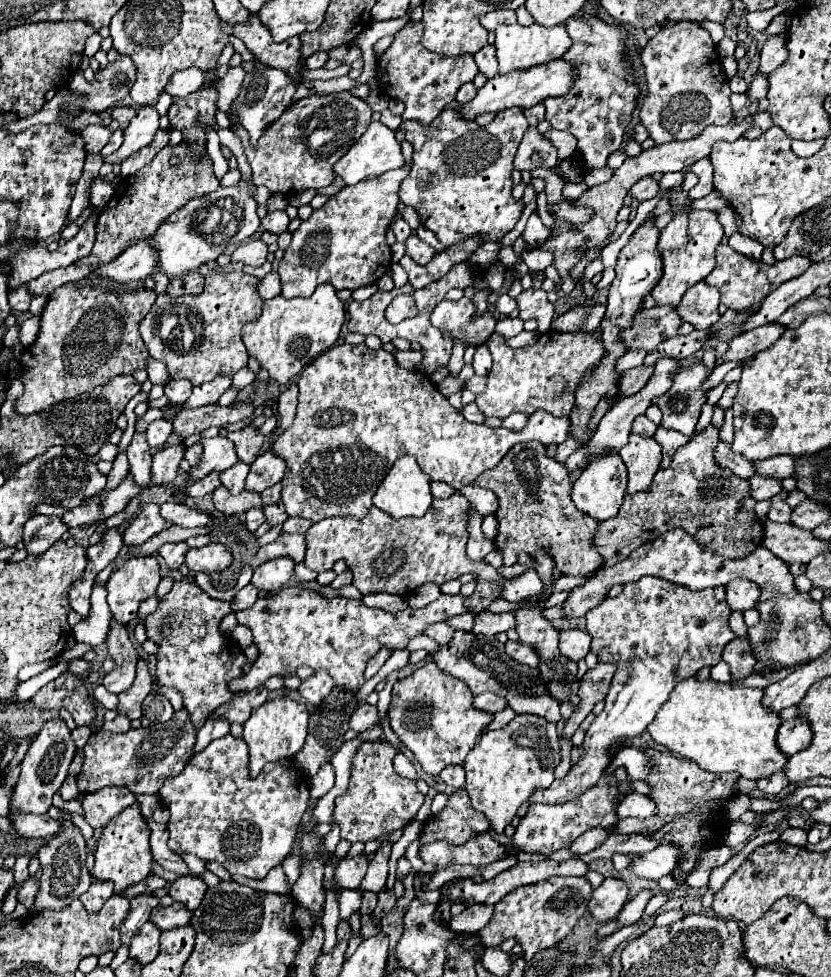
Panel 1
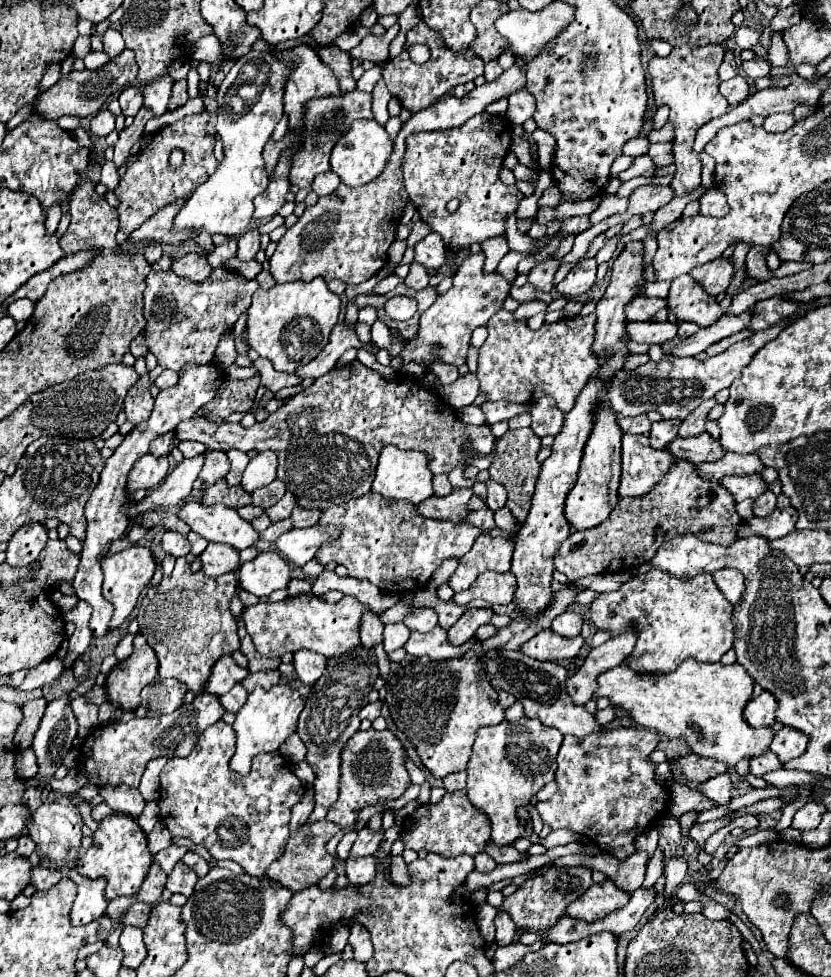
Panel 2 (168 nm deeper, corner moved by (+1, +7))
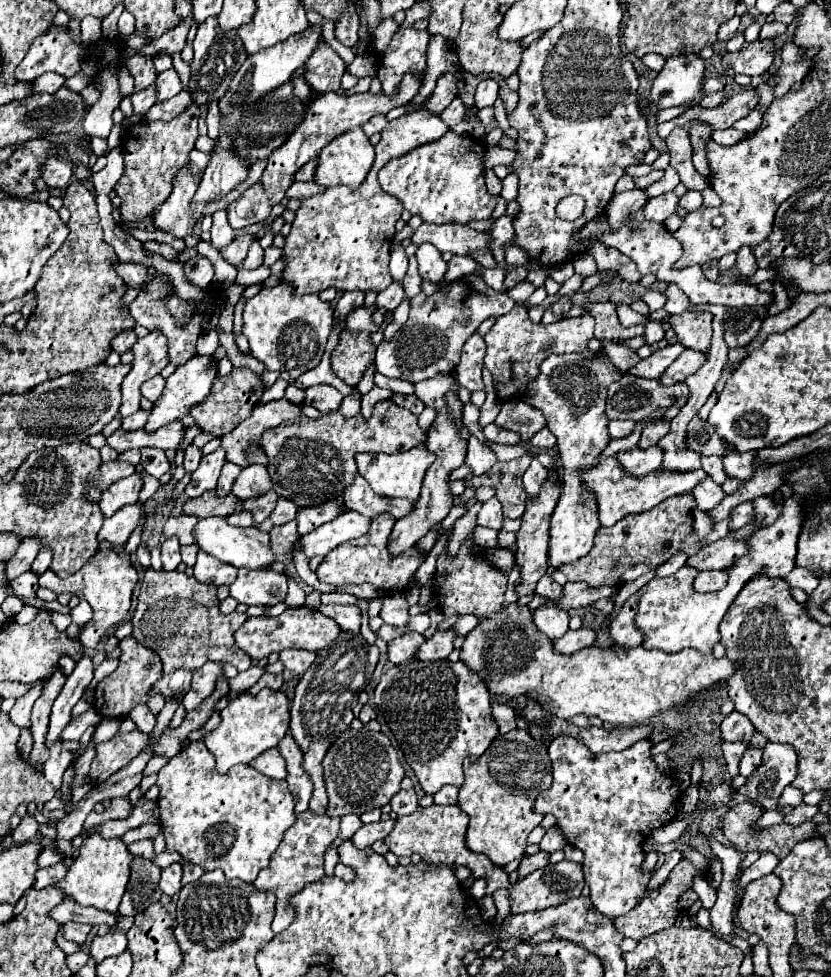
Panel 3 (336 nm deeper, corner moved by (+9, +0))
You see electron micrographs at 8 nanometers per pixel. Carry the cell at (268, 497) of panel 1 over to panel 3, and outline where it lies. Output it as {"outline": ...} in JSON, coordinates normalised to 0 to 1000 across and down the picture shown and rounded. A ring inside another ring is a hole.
{"outline":[[[326,502],[326,504],[321,504],[321,506],[312,508],[312,510],[295,512],[295,514],[292,514],[292,520],[304,526],[307,536],[314,536],[314,534],[316,534],[319,530],[324,530],[324,526],[329,524],[331,514],[333,514],[333,506]]]}

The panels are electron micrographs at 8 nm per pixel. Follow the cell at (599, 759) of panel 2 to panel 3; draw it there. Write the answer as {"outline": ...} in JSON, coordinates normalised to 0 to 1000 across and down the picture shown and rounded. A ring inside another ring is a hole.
{"outline":[[[673,753],[661,762],[661,776],[665,782],[665,805],[663,809],[653,811],[644,821],[644,831],[649,833],[665,833],[670,837],[670,845],[680,854],[687,866],[702,870],[702,893],[704,905],[711,909],[711,923],[718,933],[728,936],[730,940],[742,940],[755,936],[769,919],[776,917],[779,905],[786,893],[774,890],[774,862],[779,856],[791,850],[793,845],[807,841],[817,831],[819,809],[810,794],[798,792],[783,776],[783,757],[769,757],[759,766],[750,770],[730,770],[730,772],[714,772],[702,759],[692,755]]]}

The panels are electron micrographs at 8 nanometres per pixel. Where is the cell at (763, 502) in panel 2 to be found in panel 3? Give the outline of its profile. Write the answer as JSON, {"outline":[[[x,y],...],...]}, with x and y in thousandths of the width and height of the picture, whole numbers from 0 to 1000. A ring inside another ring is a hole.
{"outline":[[[894,514],[892,518],[887,518],[880,526],[877,526],[877,542],[887,542],[887,540],[894,540],[899,536],[904,536],[909,530],[909,524],[906,524],[906,516],[904,514]]]}

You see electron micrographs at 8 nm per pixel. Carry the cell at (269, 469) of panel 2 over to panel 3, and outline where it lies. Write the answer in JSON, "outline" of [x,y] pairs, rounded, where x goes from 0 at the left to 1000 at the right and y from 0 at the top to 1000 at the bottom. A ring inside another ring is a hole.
{"outline":[[[302,475],[290,481],[278,504],[288,512],[297,512],[297,510],[309,510],[324,502],[326,502],[326,489],[321,485],[321,479],[314,475]]]}

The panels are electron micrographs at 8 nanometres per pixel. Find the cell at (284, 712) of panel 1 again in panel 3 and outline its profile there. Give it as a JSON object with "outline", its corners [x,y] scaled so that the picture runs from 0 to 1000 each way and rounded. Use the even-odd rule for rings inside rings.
{"outline":[[[316,704],[309,712],[295,708],[288,710],[283,716],[278,716],[276,723],[264,729],[264,733],[266,741],[259,747],[249,749],[244,753],[244,759],[259,774],[261,788],[271,792],[278,784],[297,782],[314,770],[333,764],[333,759],[348,747],[348,716],[338,706],[329,708],[324,704]]]}

